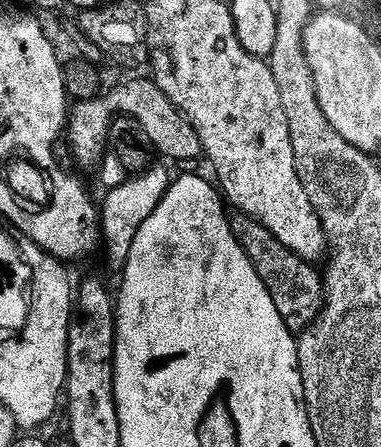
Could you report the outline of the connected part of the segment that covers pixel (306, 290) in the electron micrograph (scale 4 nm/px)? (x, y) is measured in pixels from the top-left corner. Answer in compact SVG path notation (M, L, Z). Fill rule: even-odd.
M237 214L232 219L232 232L237 241L242 245L246 257L254 265L258 277L266 285L282 321L293 333L304 331L315 323L320 317L326 302L324 289L324 276L313 264L302 257L298 257L266 225L262 225L251 215Z

